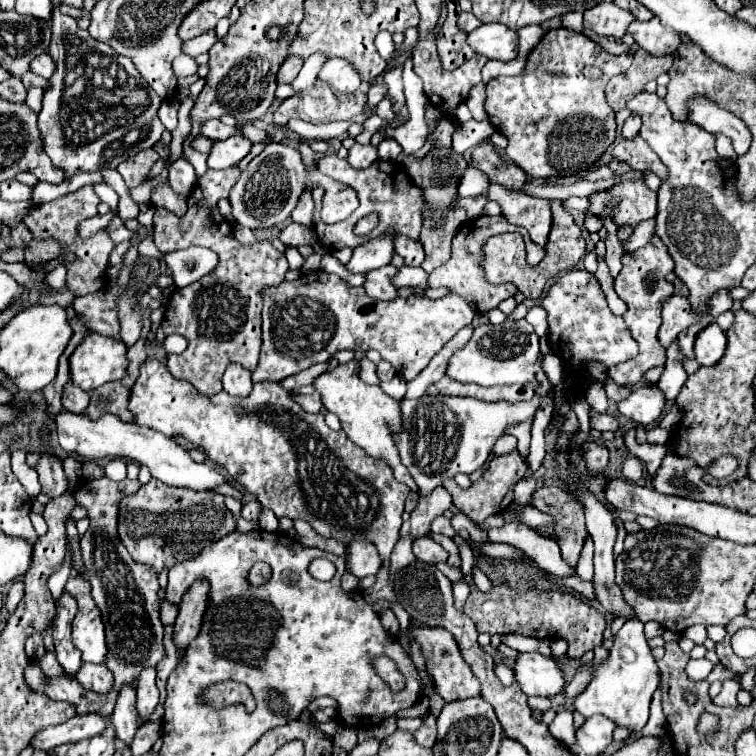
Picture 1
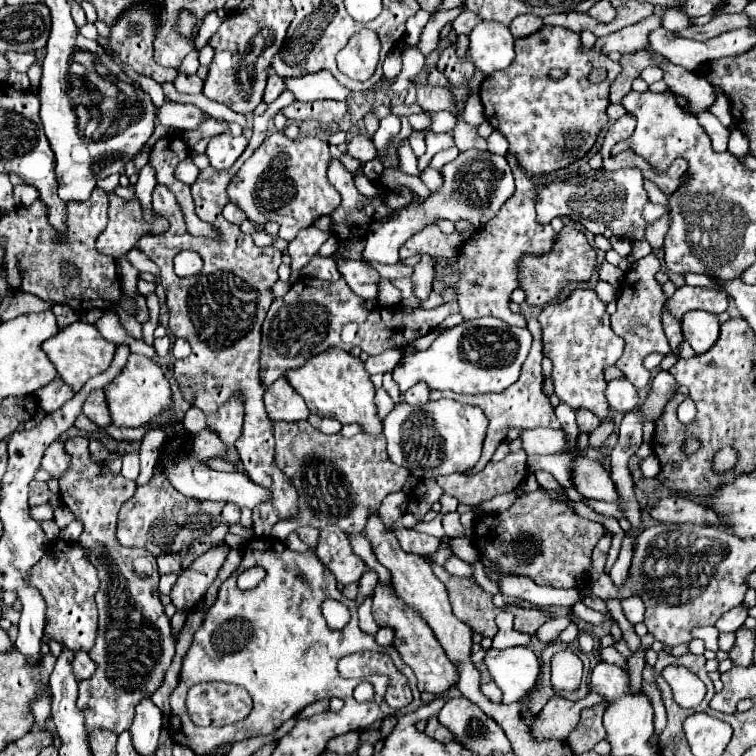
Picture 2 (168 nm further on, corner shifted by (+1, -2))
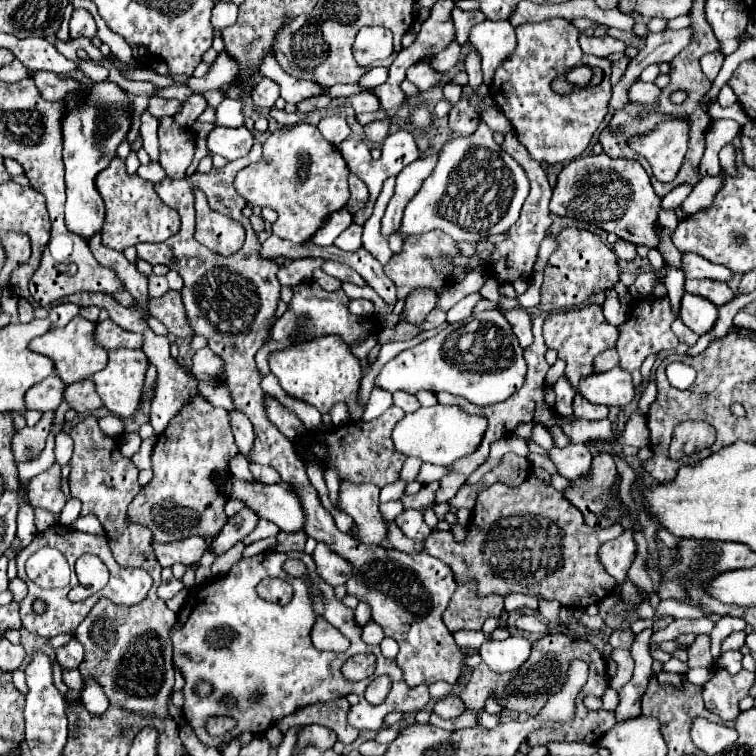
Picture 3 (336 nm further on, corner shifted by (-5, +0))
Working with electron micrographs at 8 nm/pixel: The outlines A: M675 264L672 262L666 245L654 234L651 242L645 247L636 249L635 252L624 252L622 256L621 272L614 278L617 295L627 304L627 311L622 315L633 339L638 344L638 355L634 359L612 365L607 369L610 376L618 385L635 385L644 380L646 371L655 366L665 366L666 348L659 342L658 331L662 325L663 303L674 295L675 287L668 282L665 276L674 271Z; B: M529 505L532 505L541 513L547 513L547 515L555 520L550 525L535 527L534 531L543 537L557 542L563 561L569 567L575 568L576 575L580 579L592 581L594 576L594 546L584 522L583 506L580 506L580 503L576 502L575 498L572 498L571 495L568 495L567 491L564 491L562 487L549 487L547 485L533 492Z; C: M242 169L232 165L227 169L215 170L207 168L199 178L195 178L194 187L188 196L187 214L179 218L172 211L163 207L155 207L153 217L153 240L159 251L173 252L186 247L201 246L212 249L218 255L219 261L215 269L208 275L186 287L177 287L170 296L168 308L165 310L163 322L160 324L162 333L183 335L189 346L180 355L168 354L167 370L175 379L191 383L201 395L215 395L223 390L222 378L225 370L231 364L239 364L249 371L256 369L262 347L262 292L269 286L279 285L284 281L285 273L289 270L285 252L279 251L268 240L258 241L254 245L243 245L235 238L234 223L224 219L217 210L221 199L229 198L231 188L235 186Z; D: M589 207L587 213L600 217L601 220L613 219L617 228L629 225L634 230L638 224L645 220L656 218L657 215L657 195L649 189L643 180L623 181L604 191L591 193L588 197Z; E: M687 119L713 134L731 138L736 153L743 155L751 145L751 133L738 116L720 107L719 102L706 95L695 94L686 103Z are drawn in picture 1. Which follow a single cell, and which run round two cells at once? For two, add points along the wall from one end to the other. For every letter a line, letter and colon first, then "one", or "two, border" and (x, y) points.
A: one
B: two, border (589, 538), (585, 540), (580, 550), (576, 567)
C: one
D: one
E: one

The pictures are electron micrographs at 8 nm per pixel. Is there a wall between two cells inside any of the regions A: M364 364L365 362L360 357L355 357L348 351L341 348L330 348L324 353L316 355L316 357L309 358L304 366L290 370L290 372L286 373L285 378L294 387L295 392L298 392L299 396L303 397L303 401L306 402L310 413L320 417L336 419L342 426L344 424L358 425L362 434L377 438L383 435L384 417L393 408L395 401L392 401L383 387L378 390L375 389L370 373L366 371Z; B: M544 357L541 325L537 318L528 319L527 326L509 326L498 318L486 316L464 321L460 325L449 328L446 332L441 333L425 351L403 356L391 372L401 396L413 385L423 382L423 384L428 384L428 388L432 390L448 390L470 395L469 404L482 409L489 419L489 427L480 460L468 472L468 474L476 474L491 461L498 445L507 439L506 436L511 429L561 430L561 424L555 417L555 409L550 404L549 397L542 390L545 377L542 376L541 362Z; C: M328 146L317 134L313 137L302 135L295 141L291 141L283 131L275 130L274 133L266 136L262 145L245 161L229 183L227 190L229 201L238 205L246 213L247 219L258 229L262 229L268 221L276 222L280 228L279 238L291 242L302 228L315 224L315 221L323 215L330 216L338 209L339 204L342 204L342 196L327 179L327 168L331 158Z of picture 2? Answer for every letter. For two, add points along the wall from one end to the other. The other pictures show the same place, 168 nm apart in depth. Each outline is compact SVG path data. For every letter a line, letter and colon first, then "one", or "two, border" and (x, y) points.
A: two, border (376, 389), (374, 402), (378, 410), (377, 413), (382, 420)
B: two, border (527, 326), (532, 341), (518, 378), (501, 392), (470, 395)
C: one

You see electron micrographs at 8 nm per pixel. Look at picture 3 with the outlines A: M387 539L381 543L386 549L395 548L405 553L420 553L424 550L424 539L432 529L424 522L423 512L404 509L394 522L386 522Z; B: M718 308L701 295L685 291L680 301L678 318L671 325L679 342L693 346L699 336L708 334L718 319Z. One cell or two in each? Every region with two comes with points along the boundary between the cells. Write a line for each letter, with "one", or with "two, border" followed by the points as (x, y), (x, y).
A: two, border (394, 520), (395, 524), (407, 537), (422, 542)
B: two, border (678, 316), (688, 326), (699, 335)

